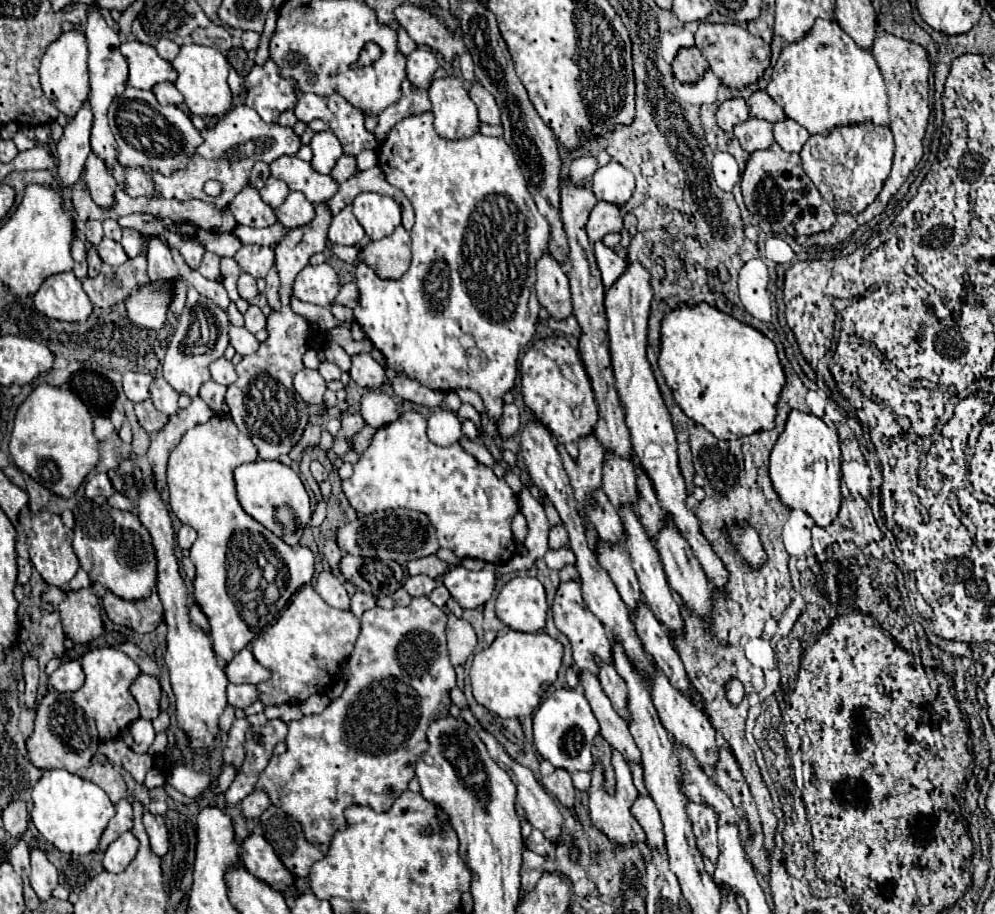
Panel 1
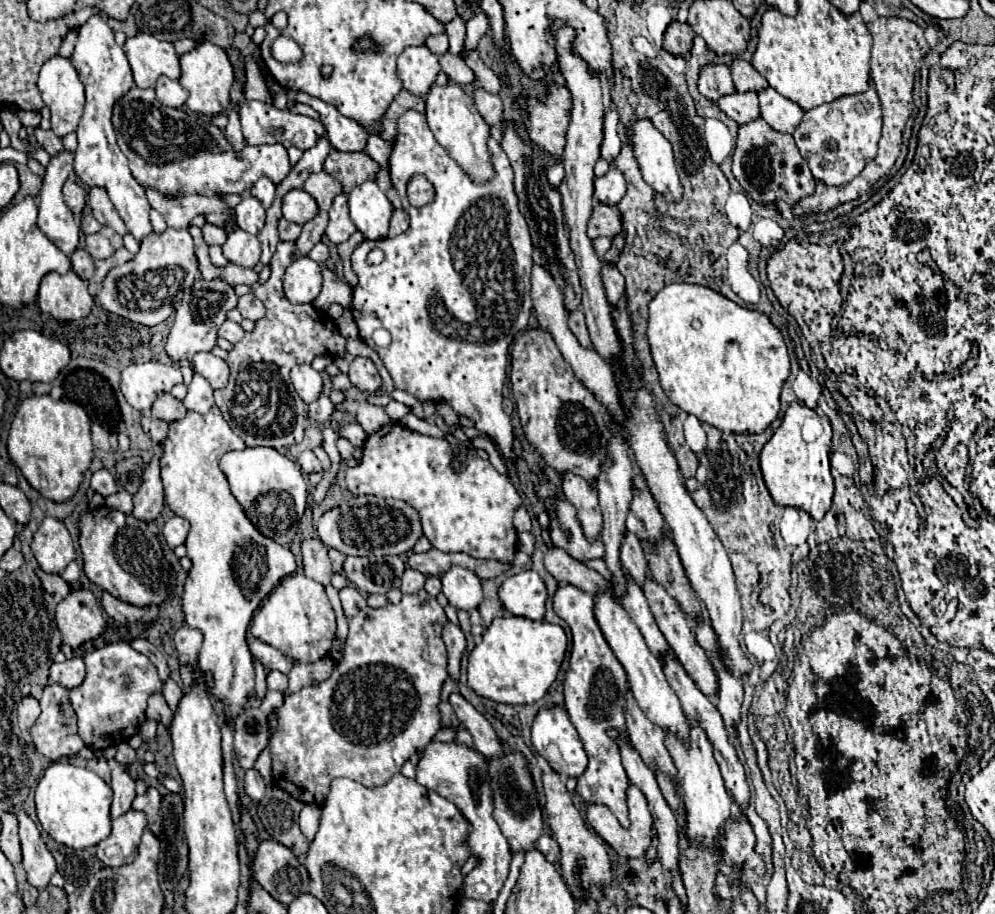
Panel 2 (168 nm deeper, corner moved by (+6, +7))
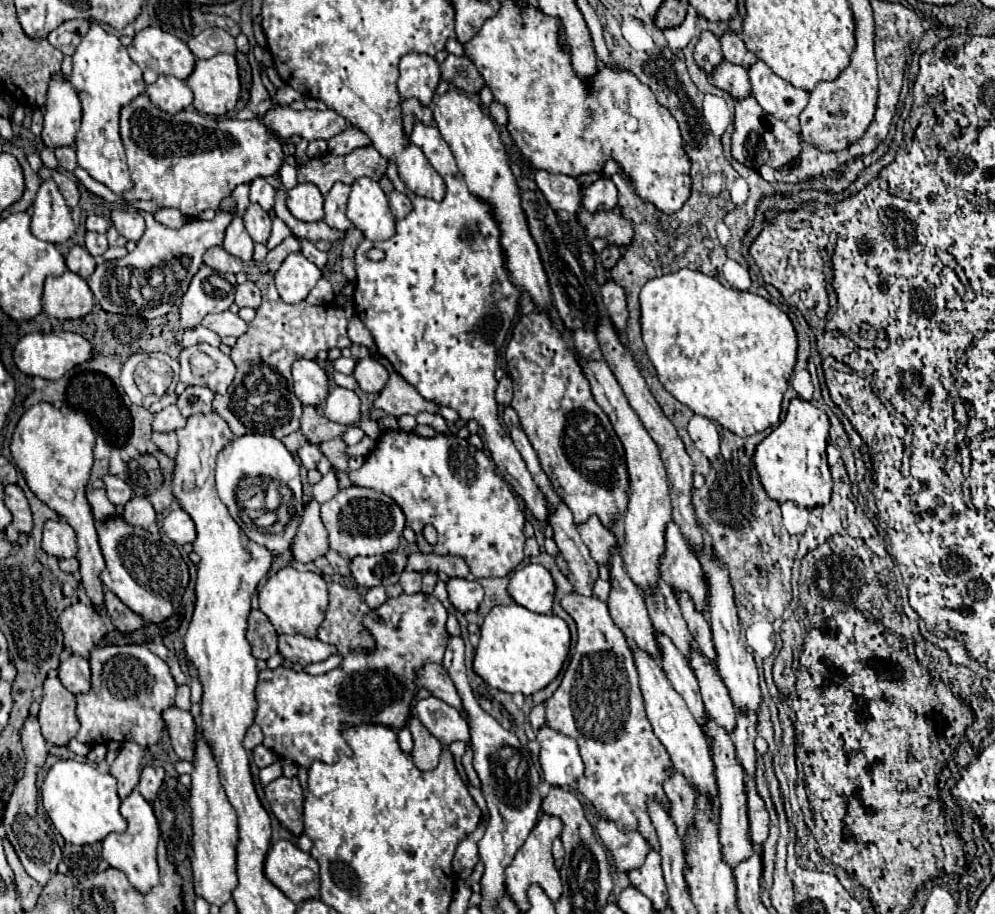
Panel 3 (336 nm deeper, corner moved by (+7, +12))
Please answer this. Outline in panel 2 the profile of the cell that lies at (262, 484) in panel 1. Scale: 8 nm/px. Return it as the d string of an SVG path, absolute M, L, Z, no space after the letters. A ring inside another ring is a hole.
M257 446L257 448L245 448L245 450L239 450L239 452L227 452L221 460L219 460L219 468L221 472L227 476L229 480L229 488L231 488L231 494L237 498L237 502L241 504L241 508L245 510L247 518L259 528L259 532L263 536L269 536L273 538L275 542L279 544L289 544L293 538L295 538L295 532L297 532L297 522L305 510L305 504L307 504L307 484L303 480L303 474L301 474L301 468L289 460L287 456L279 454L275 448L263 448L263 446ZM269 492L275 492L275 494L289 494L289 498L293 500L293 508L295 508L295 518L289 522L289 530L285 532L279 532L277 530L277 512L275 508L271 508L267 514L269 514L269 520L271 524L265 524L265 512L263 512L263 496L269 496Z

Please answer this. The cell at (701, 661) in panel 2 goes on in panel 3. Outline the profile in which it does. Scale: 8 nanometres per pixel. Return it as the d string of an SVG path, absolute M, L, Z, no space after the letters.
M692 651L688 663L698 679L706 711L730 733L736 723L736 707L728 695L724 681L720 679L720 673L716 671L716 665L702 651Z

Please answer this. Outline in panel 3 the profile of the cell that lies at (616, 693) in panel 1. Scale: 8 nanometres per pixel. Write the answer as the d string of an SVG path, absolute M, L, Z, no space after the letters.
M672 769L668 779L664 781L664 793L670 801L670 815L676 821L680 837L684 837L684 827L688 827L688 819L692 819L692 803L694 791L690 783L680 775L680 771Z

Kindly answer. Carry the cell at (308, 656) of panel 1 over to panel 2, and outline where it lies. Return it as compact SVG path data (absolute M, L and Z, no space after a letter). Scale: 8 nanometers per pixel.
M303 574L285 576L281 584L277 584L277 588L273 588L273 592L261 602L251 622L251 634L255 638L283 650L301 664L327 656L335 630L335 612L327 600L325 588Z

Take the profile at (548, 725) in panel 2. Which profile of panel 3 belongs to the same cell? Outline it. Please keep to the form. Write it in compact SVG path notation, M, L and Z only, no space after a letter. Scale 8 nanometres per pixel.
M544 725L536 735L540 743L540 765L550 785L566 787L584 773L584 763L576 739Z

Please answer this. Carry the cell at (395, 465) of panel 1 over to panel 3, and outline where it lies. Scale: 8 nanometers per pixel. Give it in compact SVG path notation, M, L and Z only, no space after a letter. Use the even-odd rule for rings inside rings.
M384 429L376 439L374 449L366 455L366 461L360 469L348 471L352 485L370 487L392 497L406 515L406 525L416 533L416 545L422 553L452 553L468 559L468 567L472 567L474 577L504 577L524 559L524 511L518 505L514 491L498 477L492 459L472 447L466 439L456 435L440 435L440 437L420 437L416 433L406 433L402 429ZM426 525L432 525L438 533L438 543L430 545L422 531Z

